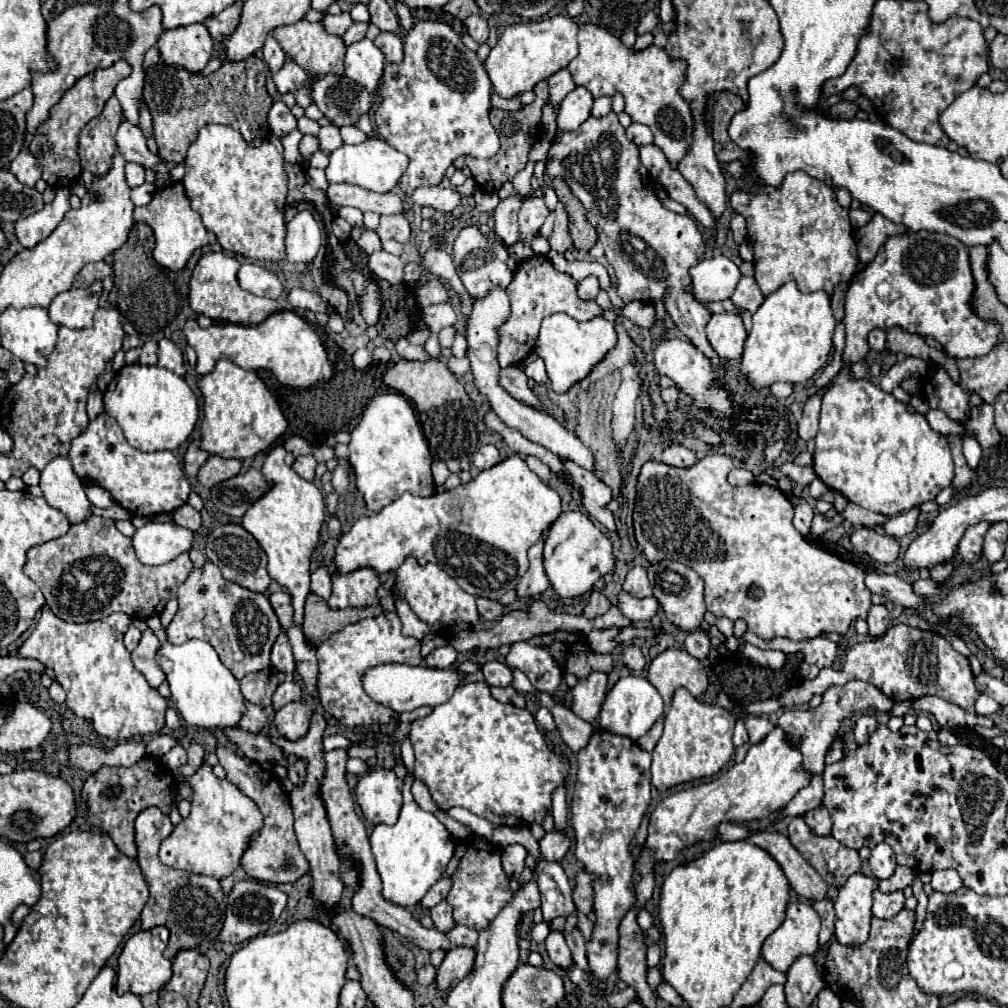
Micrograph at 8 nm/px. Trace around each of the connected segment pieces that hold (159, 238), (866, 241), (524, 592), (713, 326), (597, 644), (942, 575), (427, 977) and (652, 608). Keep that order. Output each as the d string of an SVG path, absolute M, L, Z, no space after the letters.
M177 181L165 189L157 189L153 195L153 201L149 205L135 209L135 221L143 221L153 229L153 233L155 233L153 259L161 267L167 267L173 271L183 269L195 249L213 245L217 241L217 237L203 227L201 215L189 207L189 199L185 195L181 181Z
M875 213L871 217L871 221L867 225L863 225L859 229L859 259L869 265L873 259L875 259L875 253L877 249L885 243L885 239L893 237L893 235L899 235L899 233L905 233L905 225L899 225L899 223L893 223L889 219L885 219L883 215Z
M541 539L537 545L529 549L529 569L517 583L515 591L517 591L517 597L523 603L527 603L529 599L545 593L547 587L549 587L549 581L543 571L543 539Z
M733 313L713 315L707 323L707 339L721 359L739 359L747 339L741 317Z
M601 629L601 631L593 631L589 635L589 645L595 653L609 653L615 647L615 637L617 629Z
M939 563L939 565L935 565L931 569L931 579L937 581L937 583L943 583L949 577L951 571L953 571L953 565L951 563Z
M425 965L417 971L417 981L421 985L431 985L435 981L435 967L433 965Z
M621 591L619 609L625 613L625 617L629 617L633 621L651 621L659 609L659 601L655 597L635 599L635 597L629 597L625 591Z

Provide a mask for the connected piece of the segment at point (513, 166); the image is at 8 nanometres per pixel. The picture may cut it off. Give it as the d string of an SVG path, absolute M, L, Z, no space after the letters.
M539 81L535 85L535 101L531 105L525 105L525 109L521 111L515 111L515 113L507 113L507 111L501 111L501 109L491 109L491 125L495 127L499 139L501 139L501 149L495 157L491 159L475 159L475 157L459 157L455 159L455 167L457 169L463 169L463 167L469 167L471 173L473 173L473 179L477 181L477 187L485 193L493 193L493 191L499 191L503 183L507 181L513 181L513 177L525 169L527 165L527 155L539 135L539 129L541 129L541 117L543 117L543 107L549 103L549 87L547 87L547 81Z

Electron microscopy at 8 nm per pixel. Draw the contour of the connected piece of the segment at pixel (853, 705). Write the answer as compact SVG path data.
M847 681L845 685L831 685L825 693L823 693L823 703L817 709L811 711L785 711L779 719L777 725L783 729L785 739L797 747L803 755L803 771L809 773L811 777L821 775L825 769L825 753L831 747L833 735L837 733L839 725L843 719L851 717L857 711L891 711L893 701L883 695L877 687L863 683L863 681Z

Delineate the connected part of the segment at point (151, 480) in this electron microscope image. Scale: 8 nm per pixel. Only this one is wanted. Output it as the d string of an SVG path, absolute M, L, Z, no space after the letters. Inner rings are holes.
M109 413L97 415L87 429L71 441L67 453L75 475L83 483L95 483L105 489L115 503L119 503L133 517L151 517L157 513L171 513L187 503L191 485L171 451L139 451L127 443L121 427Z

